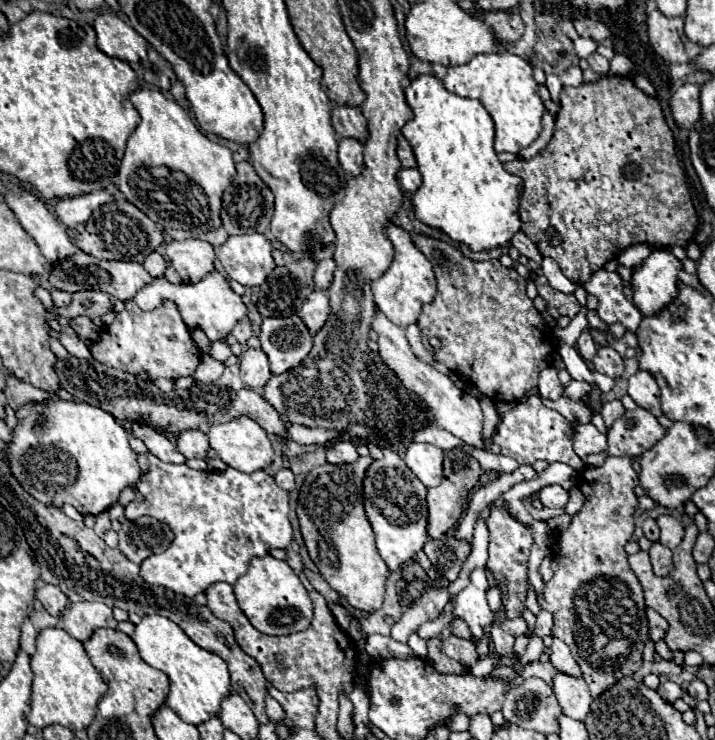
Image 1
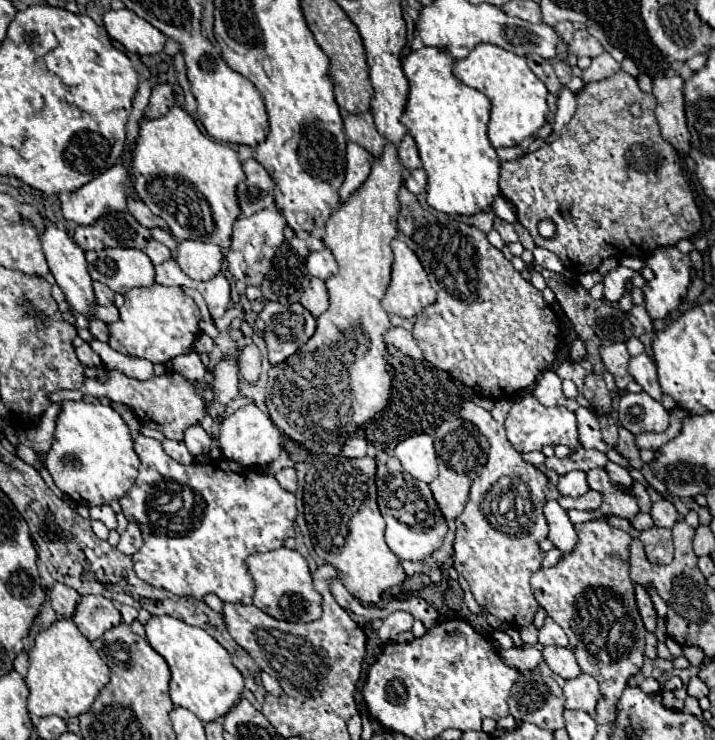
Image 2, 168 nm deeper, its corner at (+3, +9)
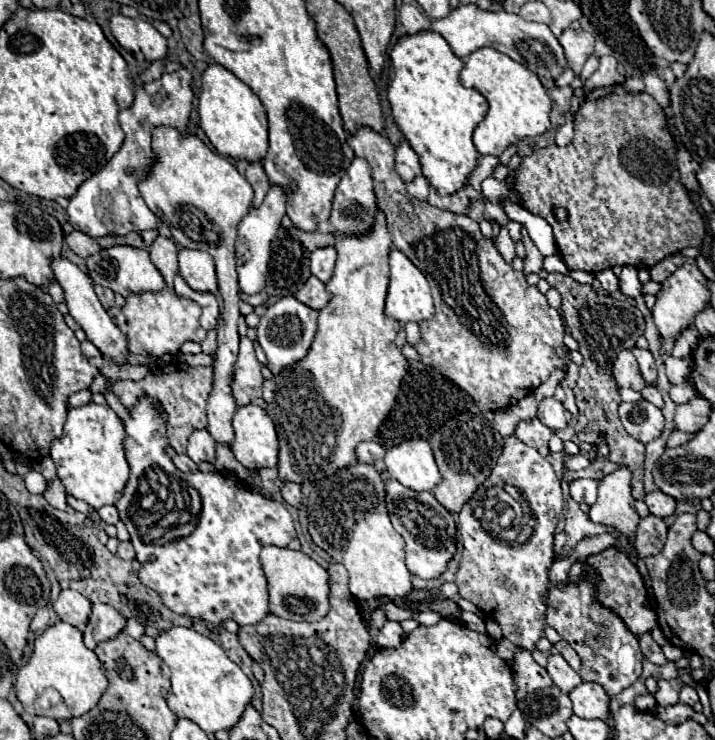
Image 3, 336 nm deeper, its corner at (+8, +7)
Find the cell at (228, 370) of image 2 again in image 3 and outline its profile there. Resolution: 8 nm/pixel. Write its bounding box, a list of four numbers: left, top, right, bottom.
[140,127,252,445]

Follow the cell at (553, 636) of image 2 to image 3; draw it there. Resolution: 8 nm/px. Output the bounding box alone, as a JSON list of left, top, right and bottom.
[554,641,582,671]

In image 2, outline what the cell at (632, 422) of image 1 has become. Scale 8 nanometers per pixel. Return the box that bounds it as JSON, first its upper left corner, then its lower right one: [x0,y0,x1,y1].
[619,393,669,433]

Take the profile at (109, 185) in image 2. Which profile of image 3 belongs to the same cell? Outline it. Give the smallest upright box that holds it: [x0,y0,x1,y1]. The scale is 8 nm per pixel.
[66,69,194,237]

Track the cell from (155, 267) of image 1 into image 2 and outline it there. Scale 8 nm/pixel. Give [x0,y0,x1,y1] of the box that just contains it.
[145,239,171,265]

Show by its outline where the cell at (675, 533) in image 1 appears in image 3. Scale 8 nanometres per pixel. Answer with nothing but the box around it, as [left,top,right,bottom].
[644,489,676,517]

